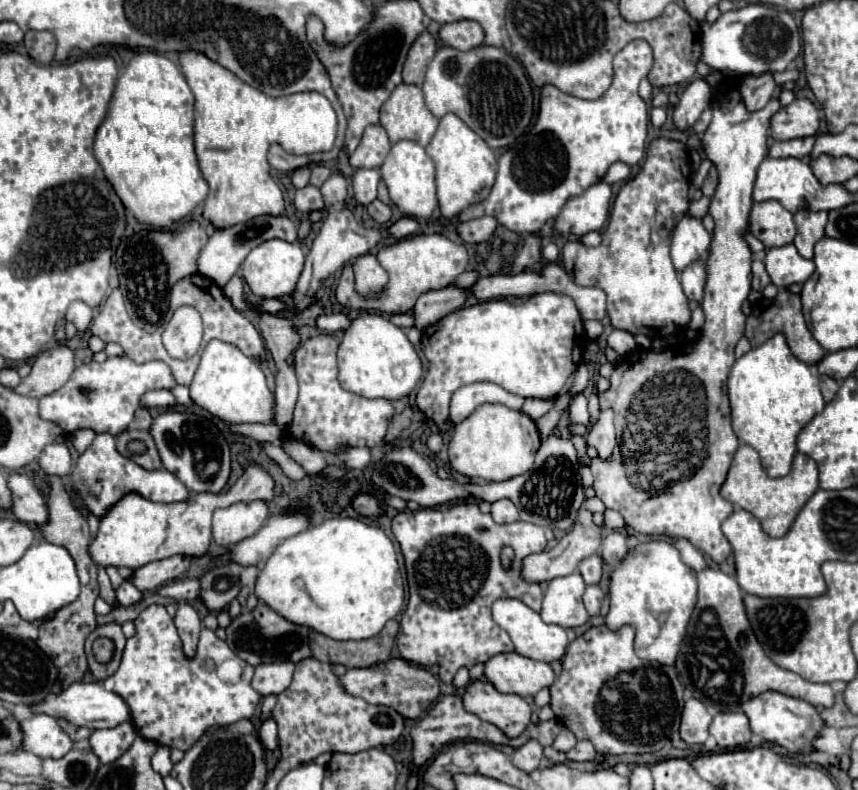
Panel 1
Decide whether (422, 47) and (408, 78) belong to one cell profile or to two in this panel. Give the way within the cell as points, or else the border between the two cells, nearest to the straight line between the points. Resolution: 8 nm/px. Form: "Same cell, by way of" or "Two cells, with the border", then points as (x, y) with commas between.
Same cell, by way of (420, 64)

